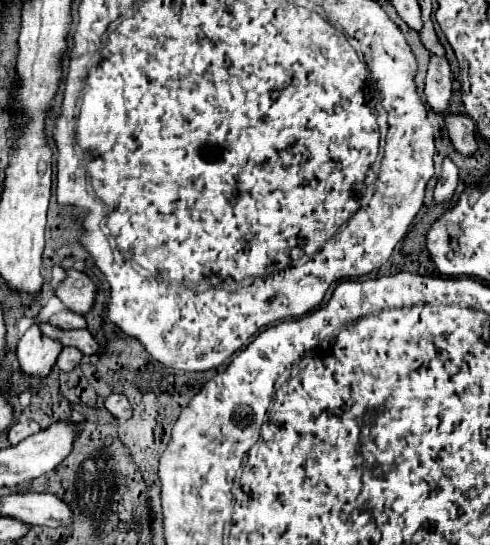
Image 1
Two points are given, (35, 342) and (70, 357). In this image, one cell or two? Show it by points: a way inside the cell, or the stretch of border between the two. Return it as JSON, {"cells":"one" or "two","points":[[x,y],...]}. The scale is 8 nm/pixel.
{"cells":"two","points":[[55,368],[57,358],[61,355],[61,352],[64,350],[64,347]]}

